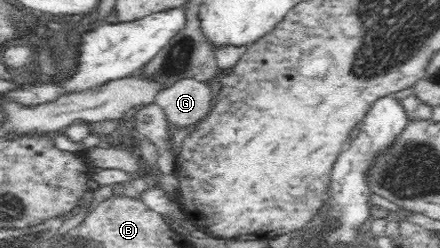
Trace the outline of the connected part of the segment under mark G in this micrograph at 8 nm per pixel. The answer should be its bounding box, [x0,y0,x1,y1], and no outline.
[156,78,211,126]

